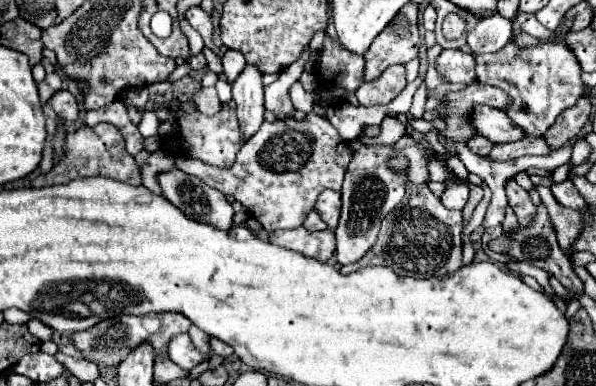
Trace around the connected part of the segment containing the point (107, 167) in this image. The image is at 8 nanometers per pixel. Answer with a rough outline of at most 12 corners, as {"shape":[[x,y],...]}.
{"shape":[[109,123],[67,135],[65,159],[33,187],[77,177],[141,185],[123,135]]}

